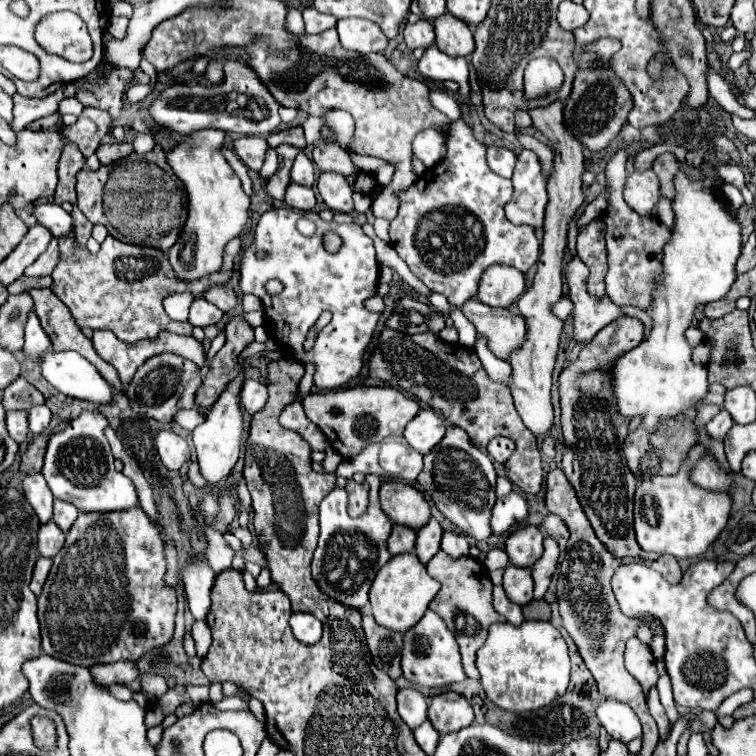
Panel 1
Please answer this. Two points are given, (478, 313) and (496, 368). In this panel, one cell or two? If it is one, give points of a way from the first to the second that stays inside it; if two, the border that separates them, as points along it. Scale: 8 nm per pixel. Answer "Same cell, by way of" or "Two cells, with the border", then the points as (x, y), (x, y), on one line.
Two cells, with the border (477, 336), (484, 337), (484, 340), (487, 340), (487, 347), (489, 347), (489, 349), (499, 359), (504, 359), (505, 361), (508, 361)

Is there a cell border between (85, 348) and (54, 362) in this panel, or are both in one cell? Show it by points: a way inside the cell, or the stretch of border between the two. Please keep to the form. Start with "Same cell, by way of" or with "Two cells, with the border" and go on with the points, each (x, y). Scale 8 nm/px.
Two cells, with the border (52, 350), (56, 352), (71, 350), (80, 353), (88, 362), (95, 366), (95, 369), (114, 387), (114, 390)

